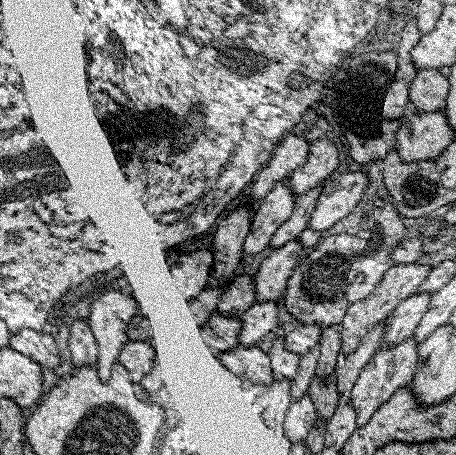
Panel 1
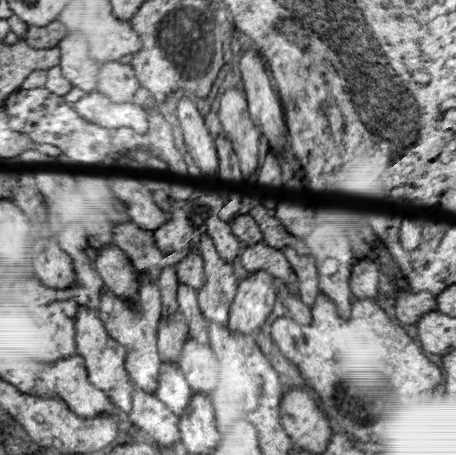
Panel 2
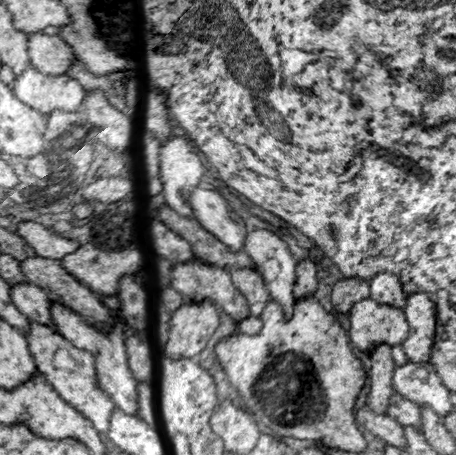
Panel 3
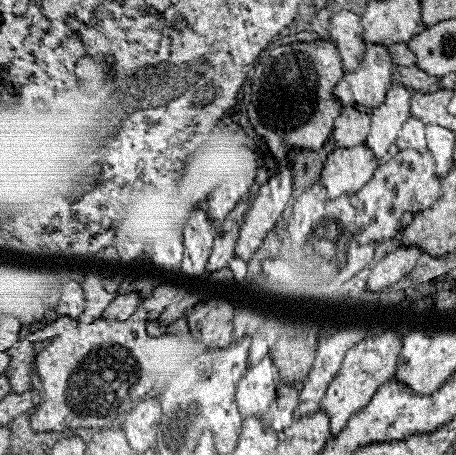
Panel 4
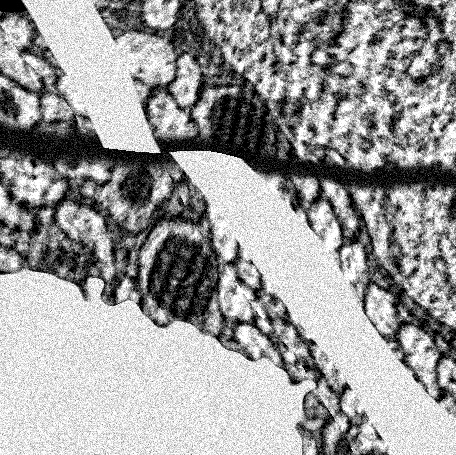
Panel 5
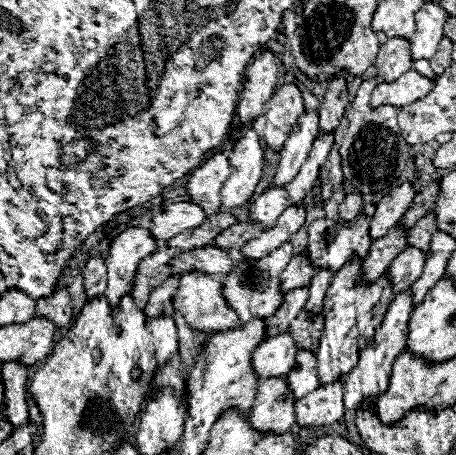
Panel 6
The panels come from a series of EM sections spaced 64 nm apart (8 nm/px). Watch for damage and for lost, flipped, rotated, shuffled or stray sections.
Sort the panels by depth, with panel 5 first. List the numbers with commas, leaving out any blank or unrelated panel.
5, 1, 4, 3, 2, 6

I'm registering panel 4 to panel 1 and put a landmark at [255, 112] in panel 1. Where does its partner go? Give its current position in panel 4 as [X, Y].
[162, 142]

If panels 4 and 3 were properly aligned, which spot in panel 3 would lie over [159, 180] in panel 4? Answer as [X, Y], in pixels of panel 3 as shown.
[192, 106]

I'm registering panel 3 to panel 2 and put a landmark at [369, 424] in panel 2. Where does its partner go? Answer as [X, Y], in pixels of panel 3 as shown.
[289, 417]

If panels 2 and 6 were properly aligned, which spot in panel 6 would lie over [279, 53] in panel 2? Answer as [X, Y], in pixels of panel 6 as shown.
[232, 67]

